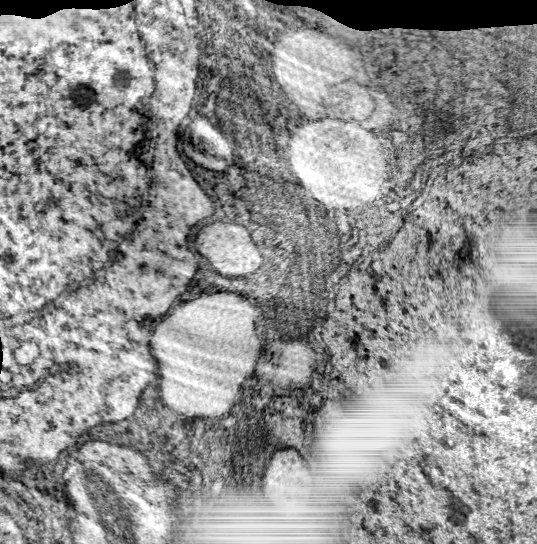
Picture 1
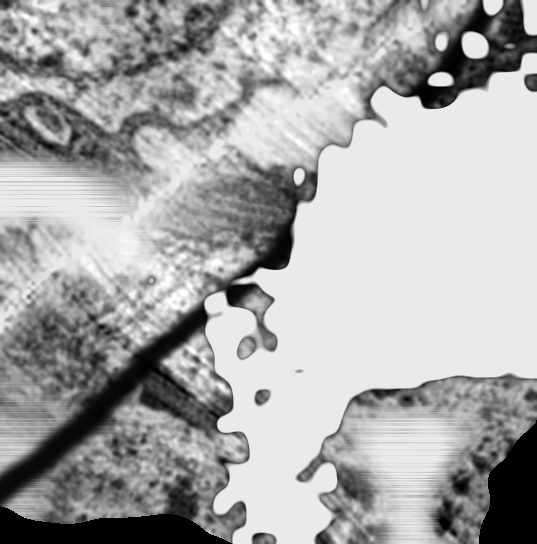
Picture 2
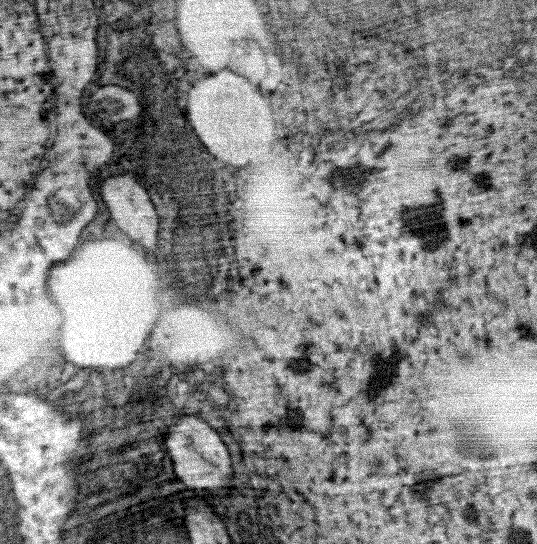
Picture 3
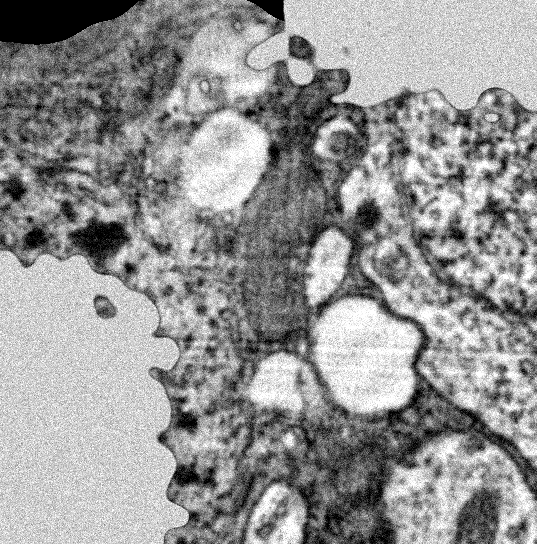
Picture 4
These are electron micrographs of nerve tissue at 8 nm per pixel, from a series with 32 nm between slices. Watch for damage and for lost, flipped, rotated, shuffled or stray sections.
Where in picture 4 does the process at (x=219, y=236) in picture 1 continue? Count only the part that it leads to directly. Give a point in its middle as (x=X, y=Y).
(x=327, y=267)

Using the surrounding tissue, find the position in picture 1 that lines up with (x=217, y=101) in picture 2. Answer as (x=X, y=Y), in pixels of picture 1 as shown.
(x=169, y=294)

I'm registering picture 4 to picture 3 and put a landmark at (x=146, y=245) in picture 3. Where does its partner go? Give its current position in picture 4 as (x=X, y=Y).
(x=317, y=297)

